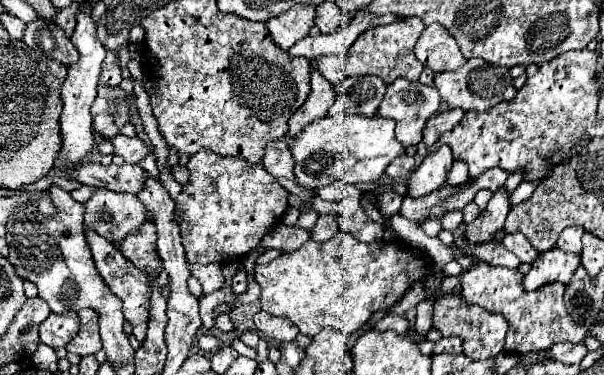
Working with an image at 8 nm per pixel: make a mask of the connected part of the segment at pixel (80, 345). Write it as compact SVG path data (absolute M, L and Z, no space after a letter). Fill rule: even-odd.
M86 308L86 310L80 310L78 316L82 320L82 328L80 328L78 336L68 342L66 350L72 354L78 354L78 356L96 354L102 348L102 340L98 334L98 314L94 310Z

